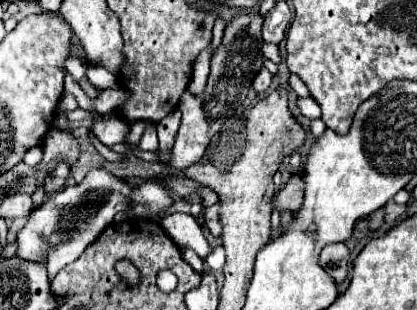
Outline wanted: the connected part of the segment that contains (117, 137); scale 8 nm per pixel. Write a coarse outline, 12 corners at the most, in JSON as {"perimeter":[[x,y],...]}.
{"perimeter":[[106,114],[92,122],[92,132],[106,146],[124,142],[128,124]]}

